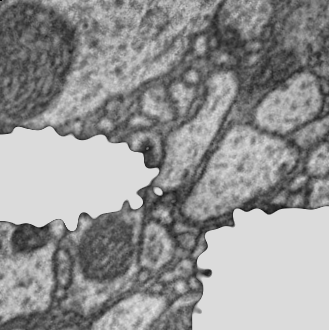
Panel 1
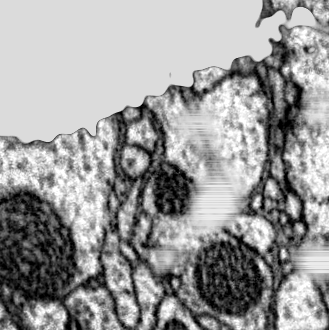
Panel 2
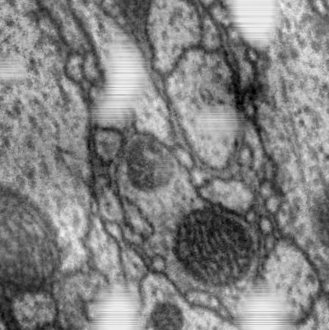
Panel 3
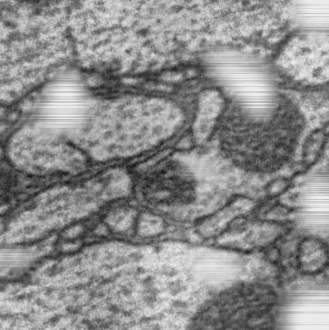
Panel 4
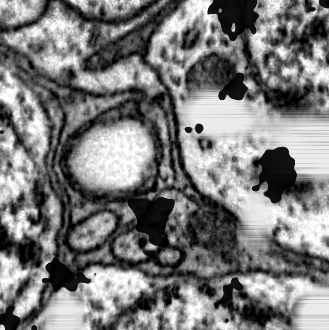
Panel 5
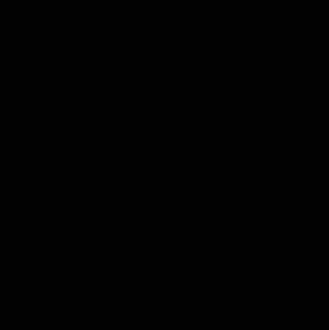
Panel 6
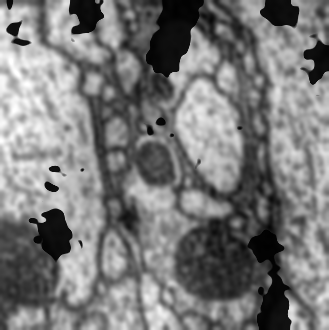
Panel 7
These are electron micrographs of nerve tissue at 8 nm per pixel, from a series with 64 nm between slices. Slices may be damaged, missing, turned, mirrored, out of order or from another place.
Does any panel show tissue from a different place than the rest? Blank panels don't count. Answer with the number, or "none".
5

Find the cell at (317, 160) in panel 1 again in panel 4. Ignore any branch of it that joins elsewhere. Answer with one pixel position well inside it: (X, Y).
(30, 102)

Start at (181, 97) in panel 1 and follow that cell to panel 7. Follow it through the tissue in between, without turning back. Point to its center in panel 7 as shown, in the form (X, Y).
(117, 134)

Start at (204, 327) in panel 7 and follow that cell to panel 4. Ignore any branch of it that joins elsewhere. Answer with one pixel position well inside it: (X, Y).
(314, 147)

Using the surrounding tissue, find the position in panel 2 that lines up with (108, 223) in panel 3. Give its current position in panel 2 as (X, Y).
(125, 244)

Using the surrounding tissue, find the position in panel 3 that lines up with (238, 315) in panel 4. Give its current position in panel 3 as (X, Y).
(26, 245)

